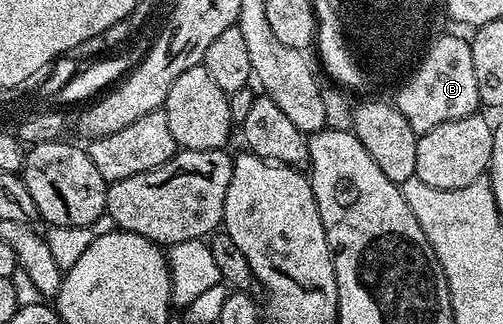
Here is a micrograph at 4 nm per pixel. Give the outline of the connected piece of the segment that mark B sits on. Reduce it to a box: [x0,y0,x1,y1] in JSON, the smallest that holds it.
[395,33,482,136]

